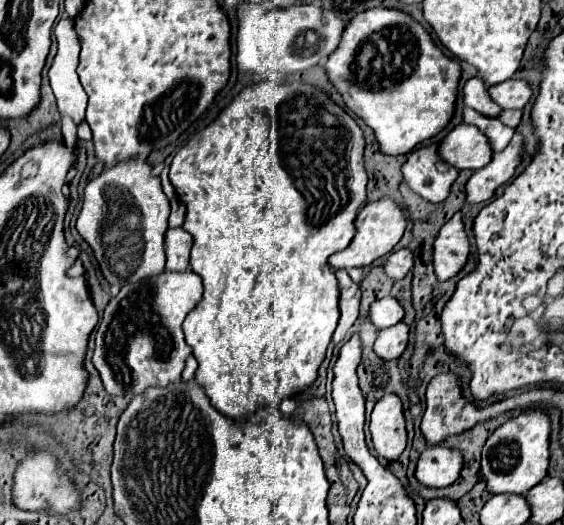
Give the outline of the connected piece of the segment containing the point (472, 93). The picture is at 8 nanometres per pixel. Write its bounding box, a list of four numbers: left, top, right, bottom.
[464,78,502,116]

